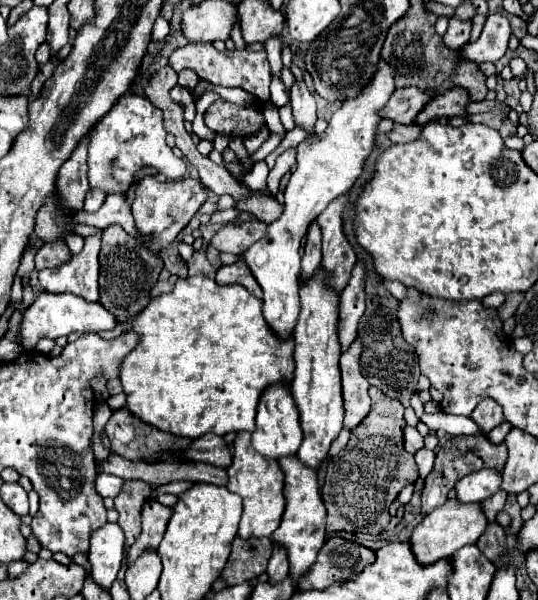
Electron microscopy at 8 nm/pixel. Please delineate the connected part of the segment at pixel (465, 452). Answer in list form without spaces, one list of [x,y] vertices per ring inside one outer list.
[[[468,435],[468,437],[452,437],[448,443],[442,445],[442,449],[436,453],[436,461],[434,461],[434,469],[430,471],[430,475],[424,481],[424,489],[422,489],[422,515],[430,513],[432,509],[444,505],[444,501],[448,499],[448,491],[454,489],[454,485],[466,477],[472,471],[484,469],[484,467],[496,467],[502,469],[506,465],[506,445],[494,445],[490,443],[490,439],[486,435]]]

